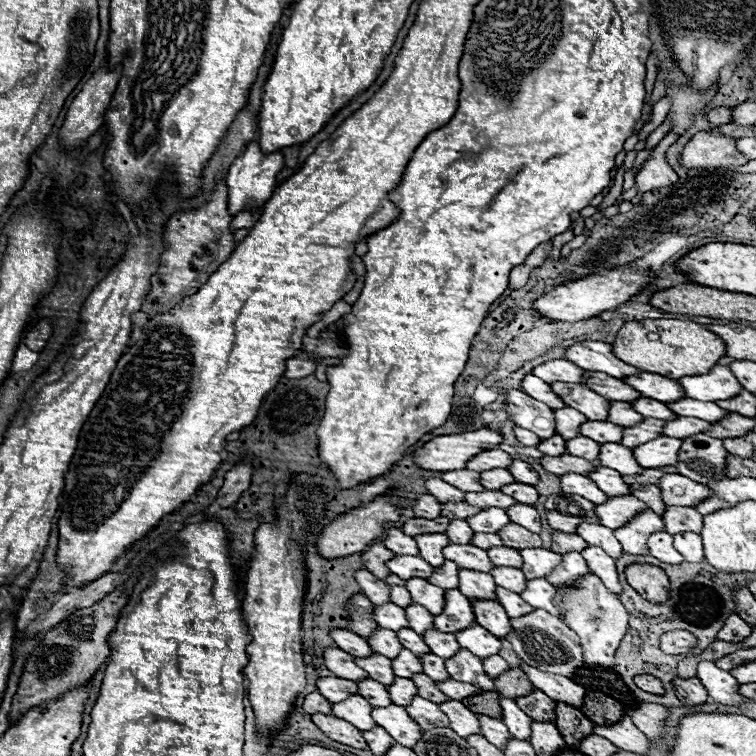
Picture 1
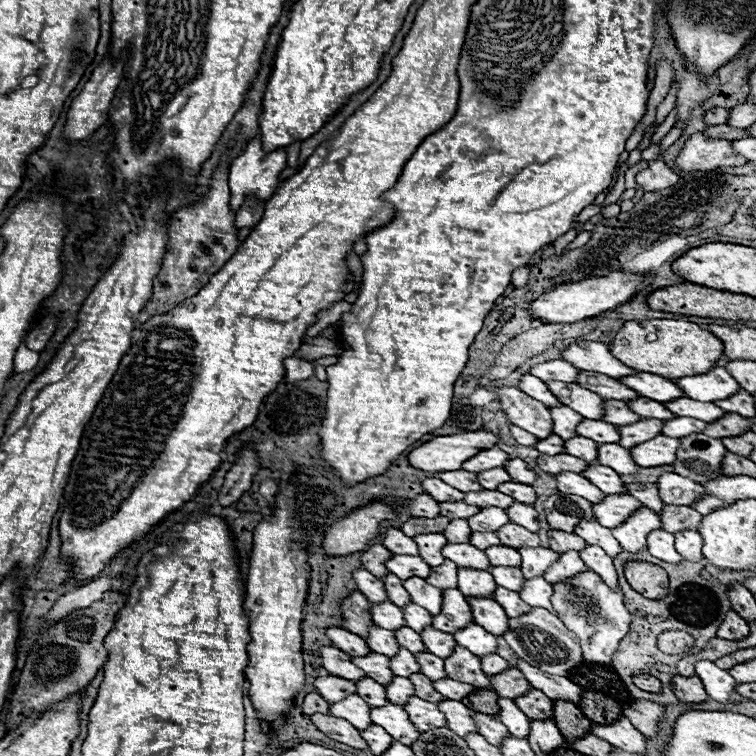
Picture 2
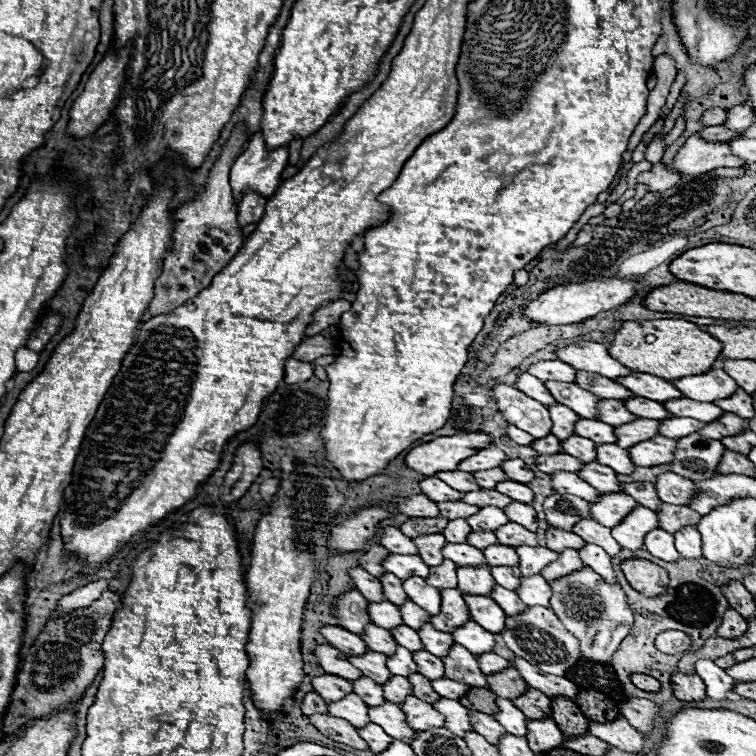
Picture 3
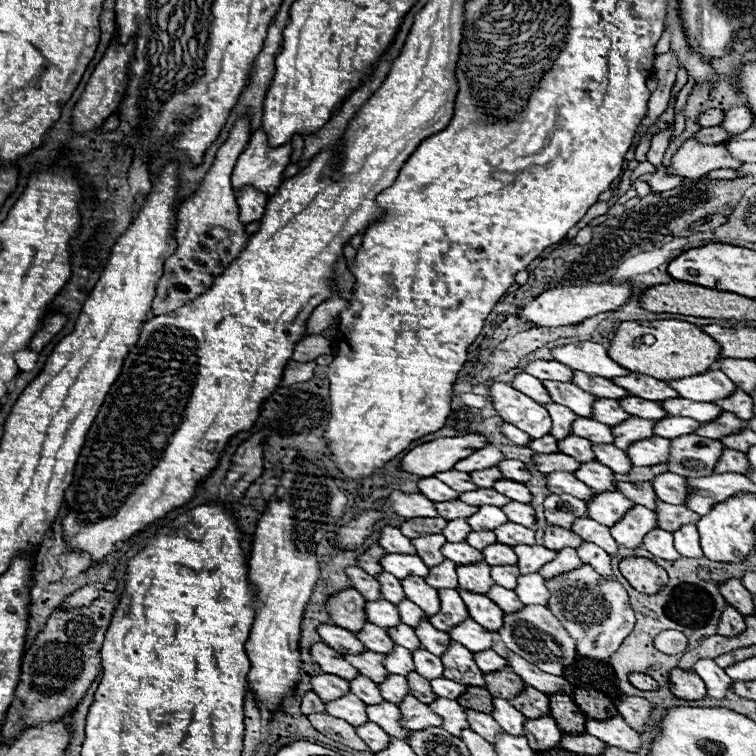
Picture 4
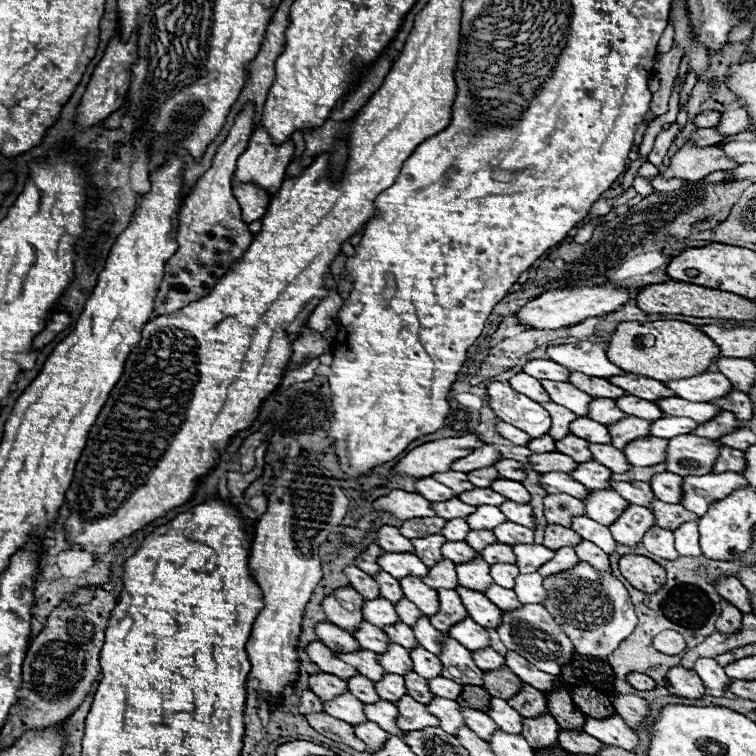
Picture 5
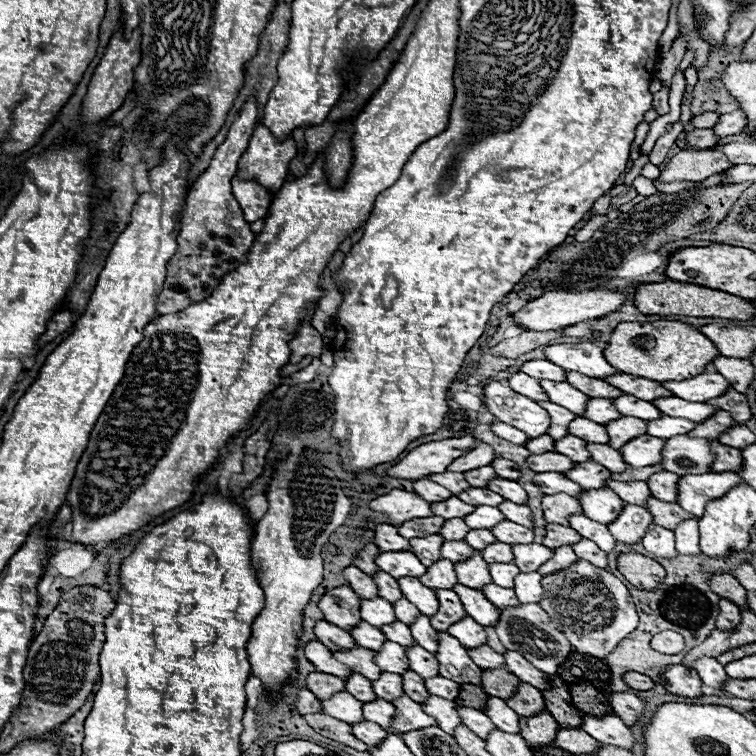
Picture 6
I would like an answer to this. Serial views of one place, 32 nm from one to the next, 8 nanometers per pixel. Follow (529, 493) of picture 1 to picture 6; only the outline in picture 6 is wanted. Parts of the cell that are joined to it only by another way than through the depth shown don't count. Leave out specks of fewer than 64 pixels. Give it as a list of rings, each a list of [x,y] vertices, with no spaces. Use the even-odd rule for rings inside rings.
[[[492,478],[486,486],[488,490],[504,496],[504,500],[516,502],[516,504],[524,504],[526,502],[526,490],[514,482],[514,480],[506,480],[506,478]]]

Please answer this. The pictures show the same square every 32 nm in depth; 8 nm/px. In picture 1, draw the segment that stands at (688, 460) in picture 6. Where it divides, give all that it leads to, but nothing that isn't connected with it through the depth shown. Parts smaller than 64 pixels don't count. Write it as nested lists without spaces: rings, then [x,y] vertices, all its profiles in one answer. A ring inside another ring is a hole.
[[[694,434],[682,440],[678,450],[676,470],[692,478],[694,482],[712,482],[712,478],[724,478],[724,458],[728,456],[720,438],[706,434]]]

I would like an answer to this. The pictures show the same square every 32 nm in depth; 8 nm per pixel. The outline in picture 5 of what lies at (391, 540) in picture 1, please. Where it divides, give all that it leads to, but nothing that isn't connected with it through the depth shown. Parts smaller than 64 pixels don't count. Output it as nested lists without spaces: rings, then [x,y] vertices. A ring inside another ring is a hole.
[[[384,524],[382,528],[378,528],[376,544],[378,544],[384,552],[414,552],[410,540],[404,538],[398,528],[388,526],[388,524]]]

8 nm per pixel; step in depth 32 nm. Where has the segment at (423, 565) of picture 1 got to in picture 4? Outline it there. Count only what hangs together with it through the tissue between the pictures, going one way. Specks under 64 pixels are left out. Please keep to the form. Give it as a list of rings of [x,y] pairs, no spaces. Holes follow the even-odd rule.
[[[386,554],[384,558],[380,558],[380,564],[384,572],[390,572],[398,580],[404,580],[408,576],[428,576],[428,568],[416,554]]]

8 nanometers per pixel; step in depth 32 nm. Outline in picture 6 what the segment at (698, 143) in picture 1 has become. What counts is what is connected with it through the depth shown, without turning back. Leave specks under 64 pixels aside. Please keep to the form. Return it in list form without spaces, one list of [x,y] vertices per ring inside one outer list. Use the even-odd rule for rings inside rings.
[[[704,148],[704,150],[680,150],[668,166],[662,168],[658,182],[702,182],[712,174],[728,170],[732,164],[724,158],[722,150]]]

